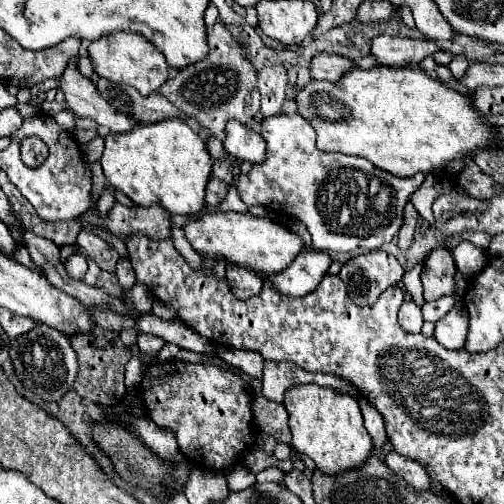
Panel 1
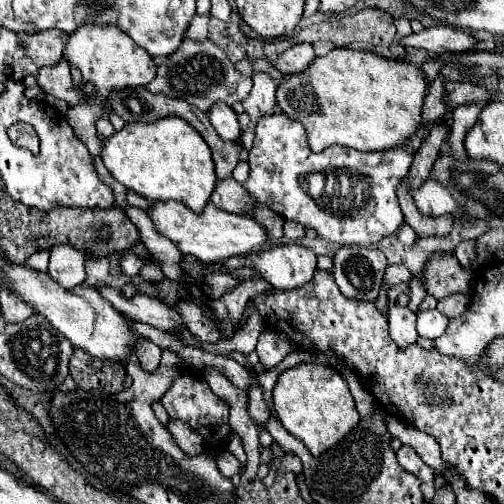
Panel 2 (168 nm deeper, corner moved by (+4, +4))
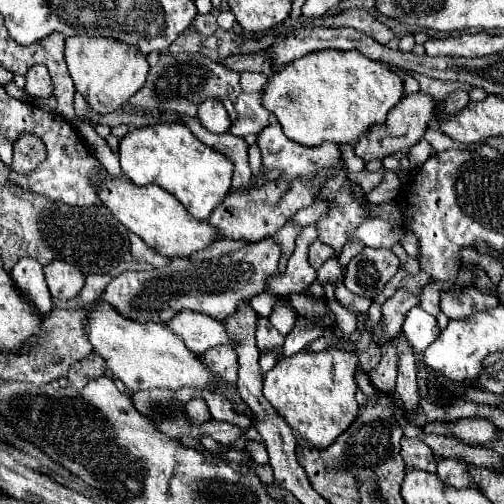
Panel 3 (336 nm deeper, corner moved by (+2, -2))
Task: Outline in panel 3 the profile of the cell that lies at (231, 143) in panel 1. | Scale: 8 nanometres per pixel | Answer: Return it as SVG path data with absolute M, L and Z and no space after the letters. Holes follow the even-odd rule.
M205 99L203 103L199 103L197 119L211 133L227 133L229 125L231 125L231 119L229 119L225 107L217 99Z

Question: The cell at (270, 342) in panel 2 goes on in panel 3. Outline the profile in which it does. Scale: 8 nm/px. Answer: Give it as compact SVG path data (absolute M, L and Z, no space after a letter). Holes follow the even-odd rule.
M257 317L257 333L255 333L255 339L257 339L257 347L261 351L267 351L267 349L273 349L273 347L281 347L285 337L269 323L267 317Z

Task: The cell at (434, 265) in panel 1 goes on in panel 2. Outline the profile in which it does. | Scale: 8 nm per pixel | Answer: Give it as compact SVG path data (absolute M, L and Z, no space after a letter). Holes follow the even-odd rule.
M437 251L421 271L423 287L435 299L451 293L471 293L473 273L465 271L451 251Z

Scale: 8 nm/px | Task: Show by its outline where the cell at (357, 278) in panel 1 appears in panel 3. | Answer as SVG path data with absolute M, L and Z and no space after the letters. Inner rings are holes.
M363 247L347 265L345 287L367 299L375 299L397 269L399 259L391 249Z

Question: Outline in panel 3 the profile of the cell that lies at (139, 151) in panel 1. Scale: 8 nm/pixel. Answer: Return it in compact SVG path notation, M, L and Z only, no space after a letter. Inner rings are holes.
M157 123L127 133L121 139L121 169L135 185L155 183L175 195L183 207L199 221L209 219L211 211L227 197L231 189L233 163L213 147L201 143L187 125Z

